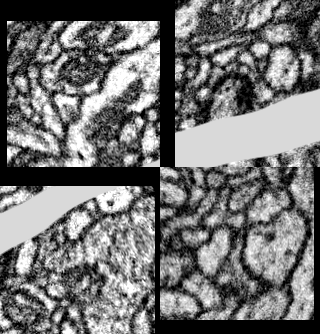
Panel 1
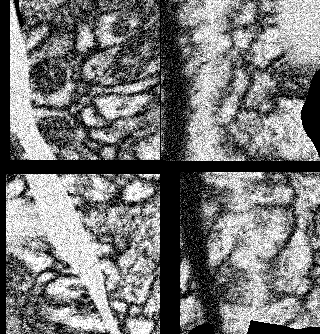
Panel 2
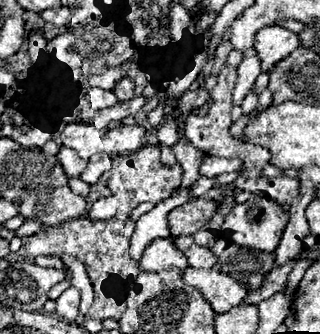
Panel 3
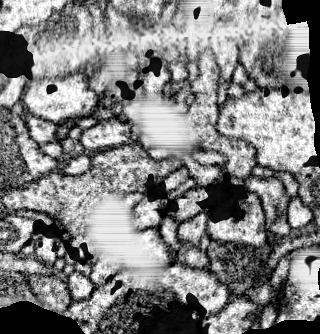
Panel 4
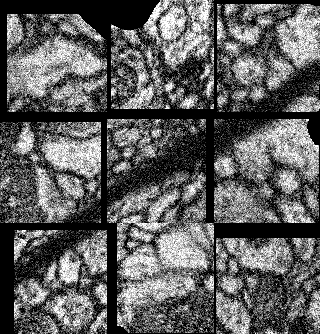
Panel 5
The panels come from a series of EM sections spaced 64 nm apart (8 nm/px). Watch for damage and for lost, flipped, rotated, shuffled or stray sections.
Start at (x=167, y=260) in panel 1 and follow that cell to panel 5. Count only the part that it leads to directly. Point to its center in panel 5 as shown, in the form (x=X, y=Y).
(x=231, y=198)

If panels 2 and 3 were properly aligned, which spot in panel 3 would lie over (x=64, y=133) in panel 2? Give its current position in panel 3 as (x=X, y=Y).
(x=38, y=172)

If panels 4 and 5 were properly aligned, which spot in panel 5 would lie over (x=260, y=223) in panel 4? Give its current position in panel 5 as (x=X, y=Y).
(x=283, y=250)

